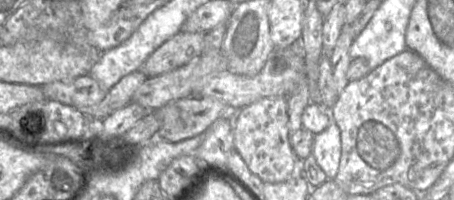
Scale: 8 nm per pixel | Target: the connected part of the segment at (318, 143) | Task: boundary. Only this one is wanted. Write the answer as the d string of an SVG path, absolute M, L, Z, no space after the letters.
M332 117L328 127L321 133L314 135L312 155L326 174L327 179L334 180L340 165L341 133Z

